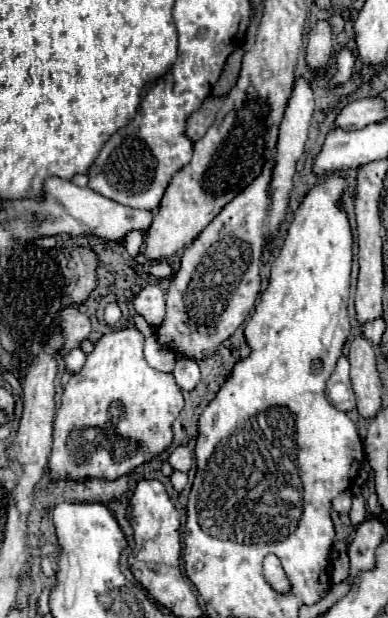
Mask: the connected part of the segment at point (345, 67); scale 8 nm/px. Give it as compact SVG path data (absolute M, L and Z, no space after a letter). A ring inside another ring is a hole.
M349 47L339 49L339 53L337 53L337 71L335 71L335 77L333 77L333 85L339 85L339 83L345 83L347 79L351 79L355 59L357 59L357 53L353 49L349 49Z

